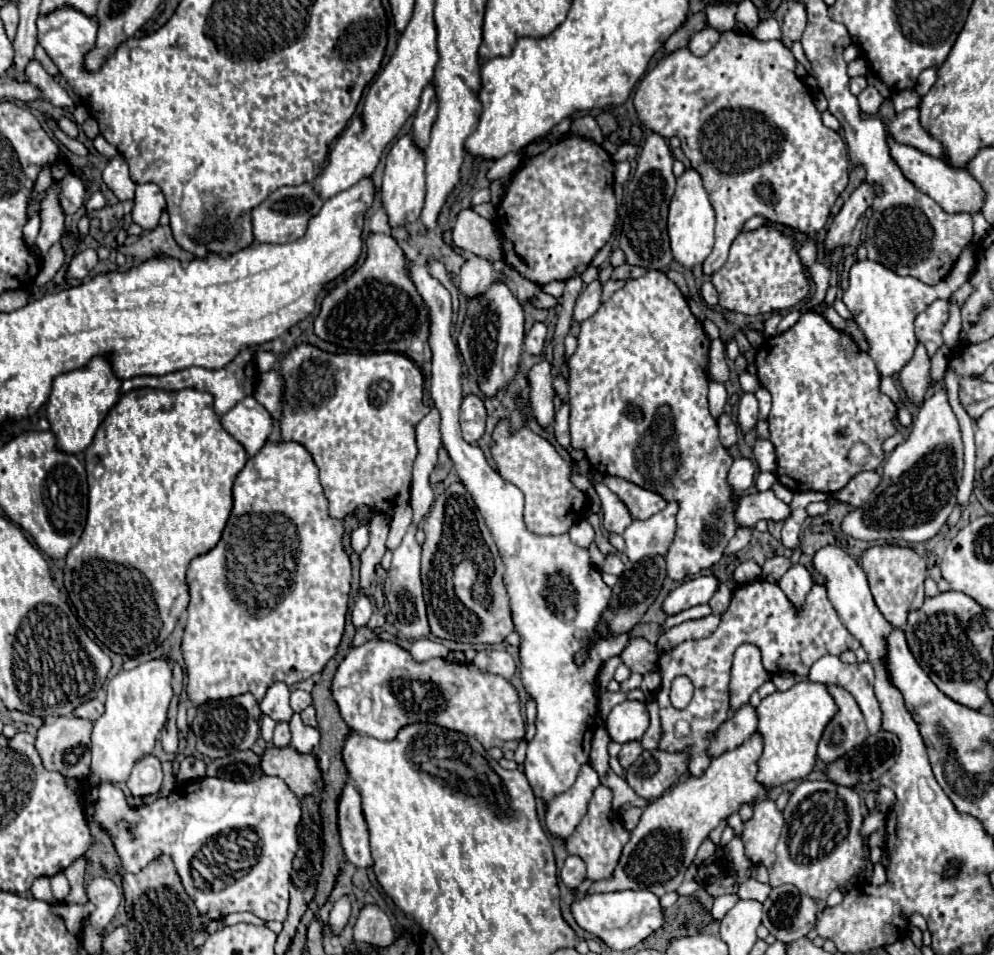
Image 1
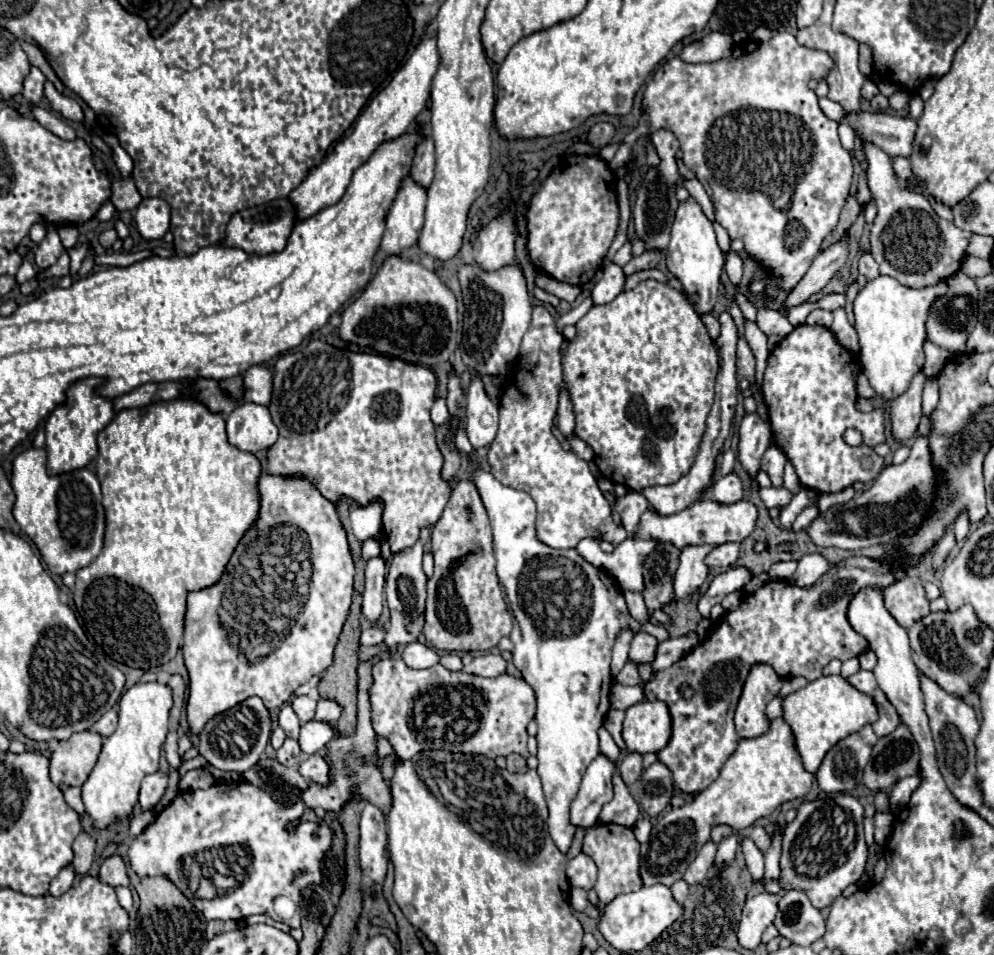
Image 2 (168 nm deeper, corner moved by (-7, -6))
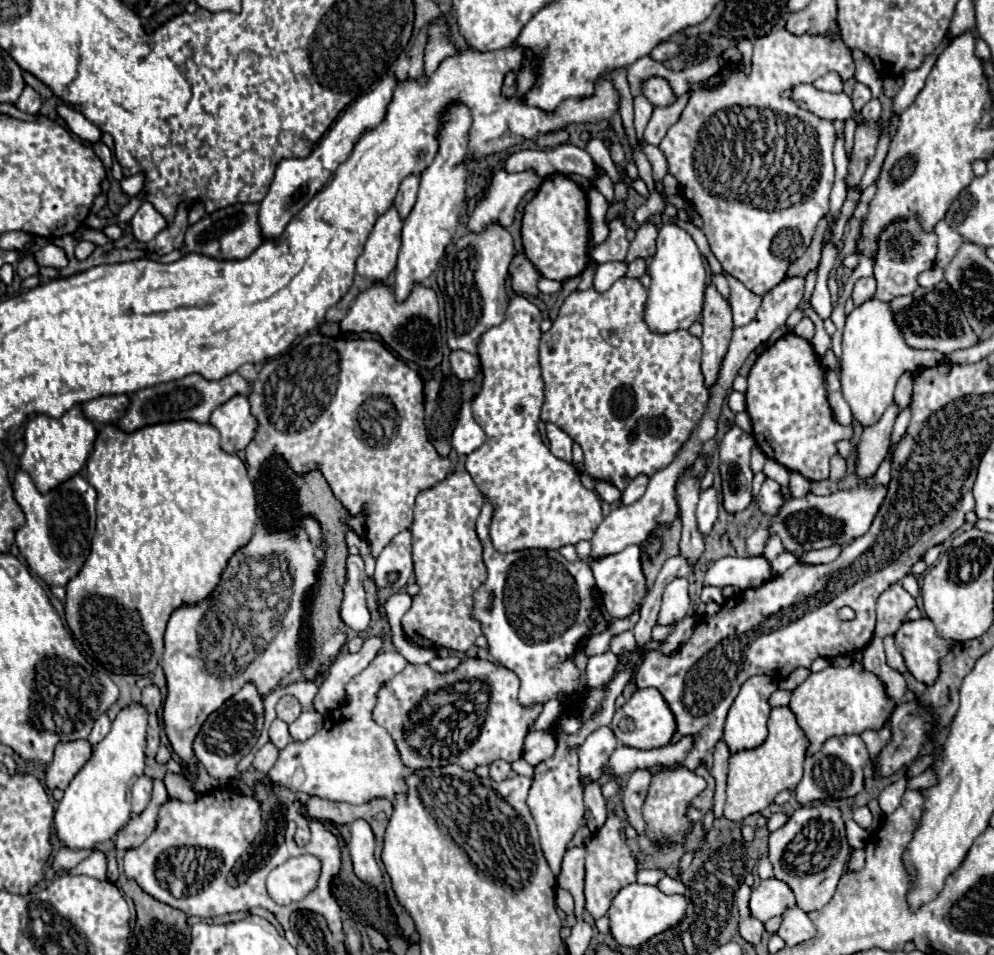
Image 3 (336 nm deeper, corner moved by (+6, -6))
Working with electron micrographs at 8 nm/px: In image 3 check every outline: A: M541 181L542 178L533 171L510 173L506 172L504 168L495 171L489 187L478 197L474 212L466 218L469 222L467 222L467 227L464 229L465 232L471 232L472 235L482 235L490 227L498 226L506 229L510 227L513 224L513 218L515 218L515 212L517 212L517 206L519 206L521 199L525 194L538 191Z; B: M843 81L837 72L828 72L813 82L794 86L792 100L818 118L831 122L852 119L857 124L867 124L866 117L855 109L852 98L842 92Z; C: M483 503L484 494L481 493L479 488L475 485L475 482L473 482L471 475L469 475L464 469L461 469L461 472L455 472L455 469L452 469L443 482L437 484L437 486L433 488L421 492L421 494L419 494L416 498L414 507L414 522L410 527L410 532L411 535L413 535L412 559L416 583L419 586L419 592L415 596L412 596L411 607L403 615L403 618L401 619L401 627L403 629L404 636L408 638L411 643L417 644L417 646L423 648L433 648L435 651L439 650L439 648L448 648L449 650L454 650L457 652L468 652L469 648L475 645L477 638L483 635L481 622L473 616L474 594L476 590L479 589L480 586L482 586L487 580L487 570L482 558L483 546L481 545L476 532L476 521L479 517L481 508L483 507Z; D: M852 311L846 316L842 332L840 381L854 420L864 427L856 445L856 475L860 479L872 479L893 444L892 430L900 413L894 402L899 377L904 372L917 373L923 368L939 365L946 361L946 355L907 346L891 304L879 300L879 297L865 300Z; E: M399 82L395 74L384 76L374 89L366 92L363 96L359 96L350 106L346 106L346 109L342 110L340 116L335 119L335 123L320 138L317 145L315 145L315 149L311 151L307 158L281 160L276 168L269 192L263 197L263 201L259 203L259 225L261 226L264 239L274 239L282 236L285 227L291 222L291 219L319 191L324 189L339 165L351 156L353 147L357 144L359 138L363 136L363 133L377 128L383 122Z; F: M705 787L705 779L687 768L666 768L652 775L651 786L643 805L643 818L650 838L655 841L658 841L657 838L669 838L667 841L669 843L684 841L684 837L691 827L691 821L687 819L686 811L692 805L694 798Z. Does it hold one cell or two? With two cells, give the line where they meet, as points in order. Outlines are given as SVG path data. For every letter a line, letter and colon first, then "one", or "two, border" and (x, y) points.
A: one
B: two, border (813, 82), (812, 84), (818, 89), (833, 92), (841, 91)
C: one
D: two, border (893, 400), (874, 423), (864, 427)
E: one
F: one

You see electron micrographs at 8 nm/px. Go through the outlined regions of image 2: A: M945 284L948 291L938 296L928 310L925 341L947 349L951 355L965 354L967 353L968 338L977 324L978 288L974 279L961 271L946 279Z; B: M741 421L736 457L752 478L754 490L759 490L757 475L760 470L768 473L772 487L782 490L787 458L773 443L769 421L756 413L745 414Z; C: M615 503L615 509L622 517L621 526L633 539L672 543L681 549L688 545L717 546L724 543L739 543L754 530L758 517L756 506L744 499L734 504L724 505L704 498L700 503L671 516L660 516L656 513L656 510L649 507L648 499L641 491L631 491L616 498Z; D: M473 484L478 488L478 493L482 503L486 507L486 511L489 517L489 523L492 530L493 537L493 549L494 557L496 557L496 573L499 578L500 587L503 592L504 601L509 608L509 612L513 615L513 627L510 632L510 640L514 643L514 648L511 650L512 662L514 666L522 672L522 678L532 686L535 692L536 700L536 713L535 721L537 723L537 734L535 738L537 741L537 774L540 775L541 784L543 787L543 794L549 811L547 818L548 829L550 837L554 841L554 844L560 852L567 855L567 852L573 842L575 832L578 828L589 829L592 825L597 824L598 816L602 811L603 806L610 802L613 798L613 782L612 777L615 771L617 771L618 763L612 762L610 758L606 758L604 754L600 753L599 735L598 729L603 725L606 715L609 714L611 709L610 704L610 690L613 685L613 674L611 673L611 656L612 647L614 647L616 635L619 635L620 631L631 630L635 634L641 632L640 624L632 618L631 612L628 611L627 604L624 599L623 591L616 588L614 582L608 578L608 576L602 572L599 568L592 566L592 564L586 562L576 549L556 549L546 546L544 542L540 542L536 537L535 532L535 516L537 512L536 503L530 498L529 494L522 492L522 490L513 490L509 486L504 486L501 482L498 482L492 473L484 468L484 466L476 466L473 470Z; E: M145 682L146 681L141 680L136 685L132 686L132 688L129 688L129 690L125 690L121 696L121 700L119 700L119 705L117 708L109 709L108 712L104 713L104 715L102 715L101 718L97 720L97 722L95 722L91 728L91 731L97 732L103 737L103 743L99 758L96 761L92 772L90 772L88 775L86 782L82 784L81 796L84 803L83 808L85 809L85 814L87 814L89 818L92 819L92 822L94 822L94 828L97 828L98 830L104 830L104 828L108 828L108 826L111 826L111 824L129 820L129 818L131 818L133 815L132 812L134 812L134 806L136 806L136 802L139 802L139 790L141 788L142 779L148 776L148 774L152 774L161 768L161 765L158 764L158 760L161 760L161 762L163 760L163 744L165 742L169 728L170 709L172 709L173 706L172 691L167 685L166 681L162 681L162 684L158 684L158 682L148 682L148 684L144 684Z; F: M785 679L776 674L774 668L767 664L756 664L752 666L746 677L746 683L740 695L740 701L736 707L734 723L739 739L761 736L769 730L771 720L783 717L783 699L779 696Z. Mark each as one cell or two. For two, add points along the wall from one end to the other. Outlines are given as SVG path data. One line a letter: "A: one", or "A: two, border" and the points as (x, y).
A: one
B: two, border (773, 444), (762, 455), (759, 465), (761, 469)
C: two, border (648, 506), (639, 516), (632, 536)
D: two, border (599, 752), (585, 769), (575, 798), (570, 804), (570, 820), (577, 828)
E: two, border (117, 707), (118, 719), (115, 730), (103, 738)
F: two, border (778, 696), (776, 695), (764, 708), (770, 720)

